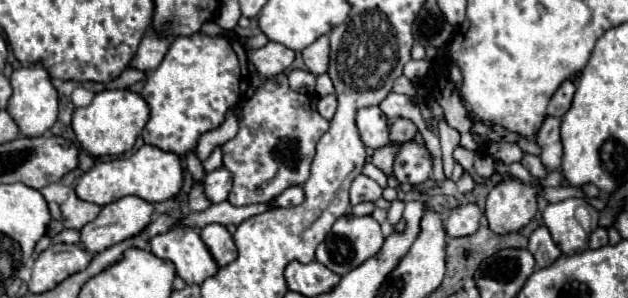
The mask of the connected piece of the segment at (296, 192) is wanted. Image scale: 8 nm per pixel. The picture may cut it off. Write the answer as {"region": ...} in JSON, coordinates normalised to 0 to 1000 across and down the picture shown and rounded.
{"region":[[[463,624],[447,658],[441,658],[441,671],[435,671],[435,685],[447,691],[447,698],[460,698],[460,691],[476,691],[482,671],[486,671],[482,631],[479,624]]]}

